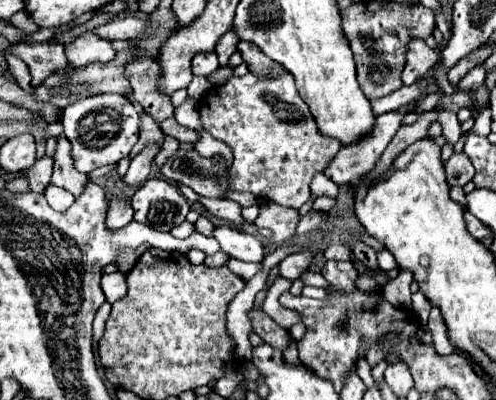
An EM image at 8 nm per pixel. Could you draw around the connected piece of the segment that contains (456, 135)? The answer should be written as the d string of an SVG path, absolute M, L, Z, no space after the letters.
M440 111L438 115L438 121L442 123L442 129L444 129L444 137L448 143L456 143L462 135L462 129L460 129L460 121L456 117L456 113L452 111Z

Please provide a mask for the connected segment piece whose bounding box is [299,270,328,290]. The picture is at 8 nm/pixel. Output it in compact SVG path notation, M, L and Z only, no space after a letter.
M306 270L299 279L303 281L304 285L321 287L325 290L328 289L328 283L324 277L322 277L321 273Z

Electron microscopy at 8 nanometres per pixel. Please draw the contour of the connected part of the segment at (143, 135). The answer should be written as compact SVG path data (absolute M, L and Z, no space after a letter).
M142 115L142 121L140 121L140 141L134 145L134 149L130 151L130 157L134 157L142 147L144 147L144 143L146 141L154 141L154 139L162 139L164 135L162 135L162 131L160 131L160 127L154 123L154 119L150 117L150 115Z

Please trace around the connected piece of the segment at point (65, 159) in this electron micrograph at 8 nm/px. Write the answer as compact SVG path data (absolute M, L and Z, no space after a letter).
M66 135L58 137L56 151L54 151L54 173L52 173L52 183L70 191L74 197L82 193L82 185L86 183L86 175L78 173L74 169L74 159L72 159L72 145L66 139Z

